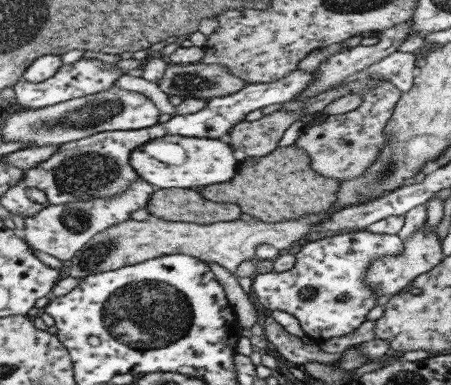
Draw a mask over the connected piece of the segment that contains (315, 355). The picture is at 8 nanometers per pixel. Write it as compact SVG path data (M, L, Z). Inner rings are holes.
M266 316L262 324L263 337L274 348L274 354L281 356L294 365L307 362L333 364L339 360L341 353L327 353L322 351L317 344L304 344L299 337L286 332L272 316Z

